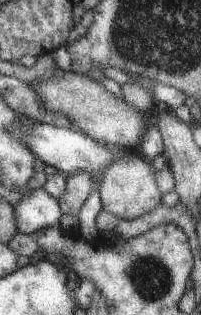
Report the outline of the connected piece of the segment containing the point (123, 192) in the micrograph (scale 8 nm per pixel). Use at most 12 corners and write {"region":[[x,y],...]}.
{"region":[[120,156],[96,190],[99,208],[134,220],[160,205],[151,163]]}

